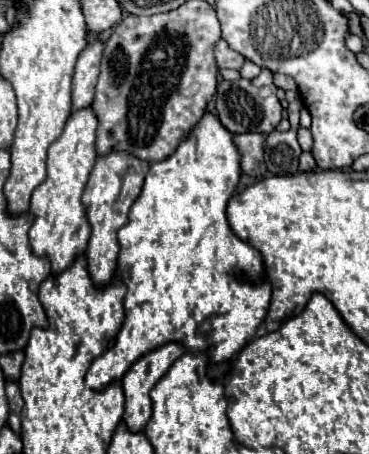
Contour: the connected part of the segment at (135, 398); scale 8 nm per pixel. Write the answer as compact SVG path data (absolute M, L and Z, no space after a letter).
M168 343L150 351L142 359L138 359L122 379L122 389L126 397L126 413L124 423L130 431L142 431L148 419L152 417L152 387L166 375L172 363L182 357L186 349L180 343Z

